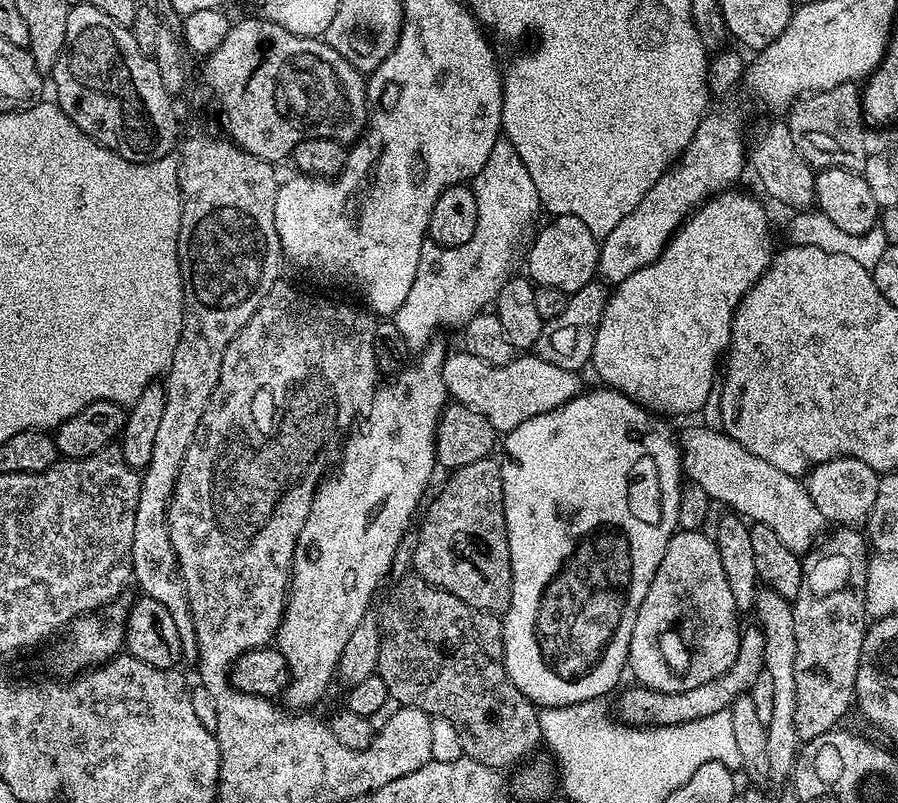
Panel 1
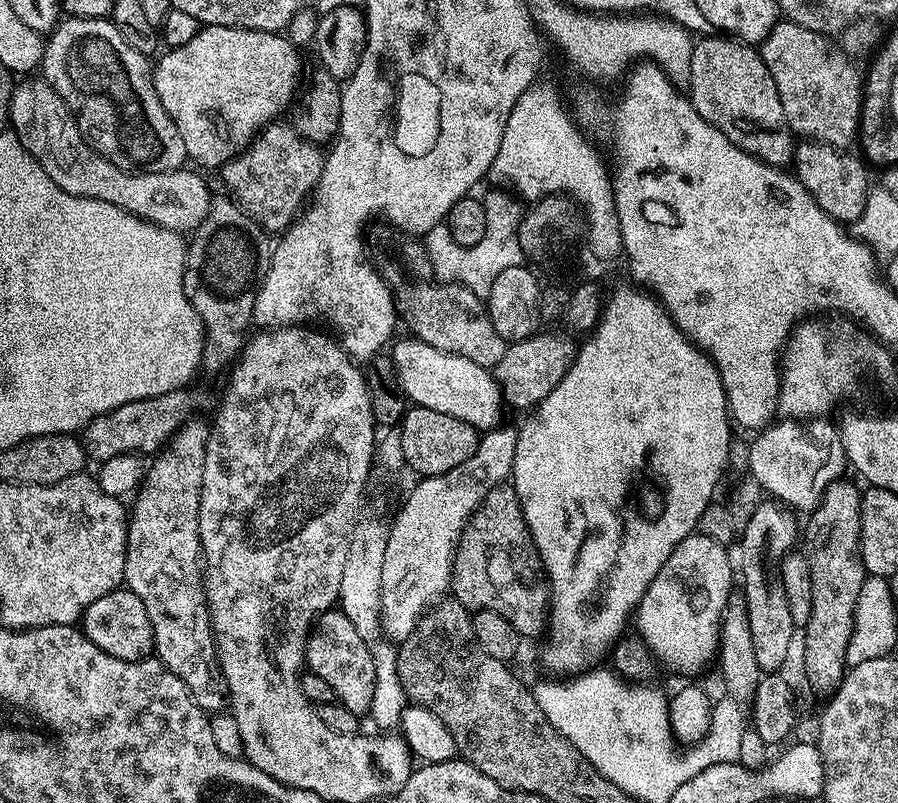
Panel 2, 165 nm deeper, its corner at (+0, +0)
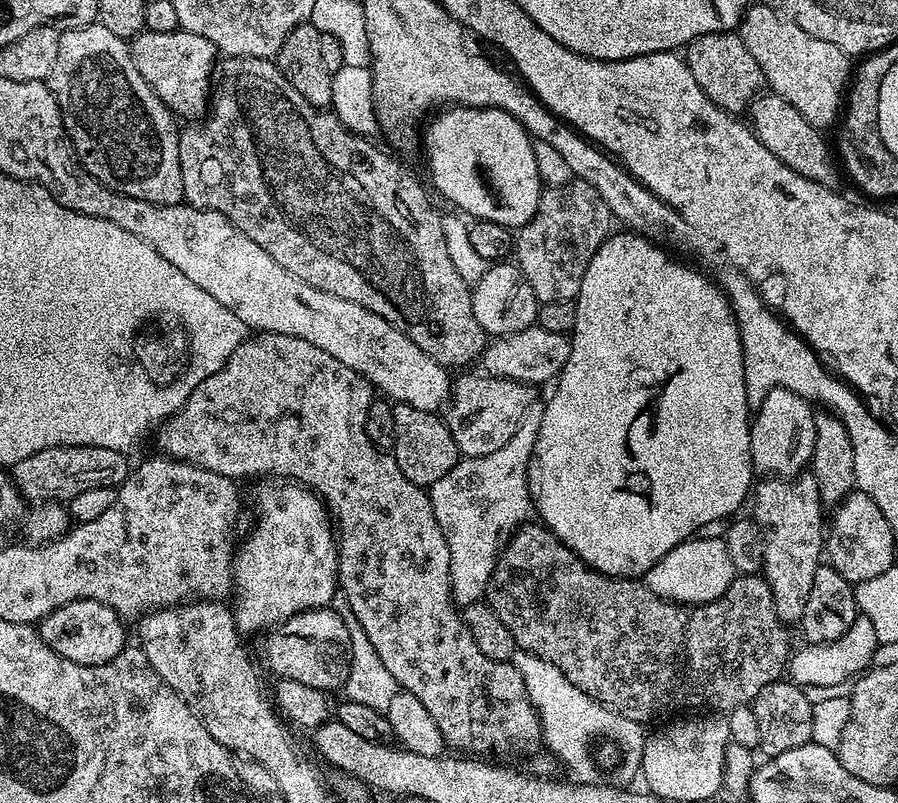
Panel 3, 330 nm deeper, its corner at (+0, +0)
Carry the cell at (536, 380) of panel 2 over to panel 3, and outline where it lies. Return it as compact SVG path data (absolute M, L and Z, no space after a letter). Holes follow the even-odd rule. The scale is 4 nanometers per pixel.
M500 376L455 377L447 405L446 423L461 457L485 456L502 450L520 428L527 407L534 401L533 385L520 384L517 380L503 380Z

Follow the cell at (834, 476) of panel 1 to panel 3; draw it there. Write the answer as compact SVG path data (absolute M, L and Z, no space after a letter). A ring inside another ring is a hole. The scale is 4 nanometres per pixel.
M775 388L766 394L751 421L750 454L752 467L768 478L799 476L809 467L814 450L816 412L813 405L785 388Z

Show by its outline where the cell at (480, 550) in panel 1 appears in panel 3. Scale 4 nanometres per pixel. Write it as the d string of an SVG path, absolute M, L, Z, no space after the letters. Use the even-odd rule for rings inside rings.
M532 523L521 524L503 545L488 583L486 602L492 607L494 614L498 614L498 618L502 618L502 622L506 622L506 630L510 630L510 634L514 634L514 642L519 651L534 654L538 658L542 658L542 662L550 662L550 666L558 666L558 670L562 670L562 674L566 674L566 678L570 678L570 682L574 686L578 686L578 690L582 690L605 708L612 709L622 718L630 718L636 724L648 726L651 725L651 720L656 720L659 716L669 715L668 717L671 717L673 714L687 713L684 712L687 708L731 710L751 705L758 690L762 690L762 686L770 686L785 675L794 645L792 645L791 638L788 637L789 625L780 620L774 610L774 594L763 575L737 575L731 586L724 591L724 595L719 596L716 600L711 600L709 604L675 604L673 600L663 600L661 596L654 594L654 590L648 587L643 579L603 576L600 572L594 571L589 564L582 562L582 558L578 558L578 554L570 551L551 530L544 527L543 523Z

